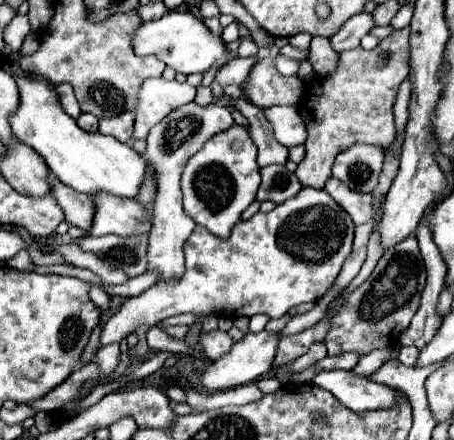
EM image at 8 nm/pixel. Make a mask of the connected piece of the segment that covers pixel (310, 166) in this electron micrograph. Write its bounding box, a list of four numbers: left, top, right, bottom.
[297,27,409,189]

